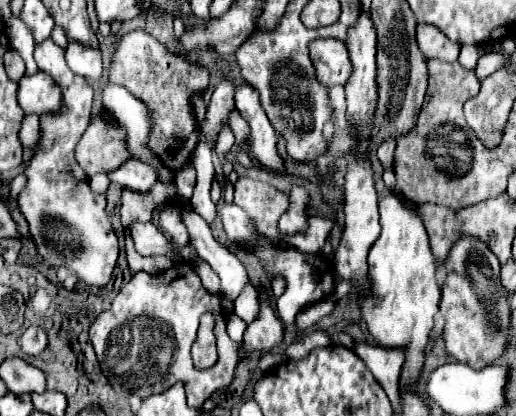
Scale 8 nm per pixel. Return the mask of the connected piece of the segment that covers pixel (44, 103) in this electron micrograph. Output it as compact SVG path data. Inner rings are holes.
M38 71L34 75L24 75L18 81L18 105L26 115L56 111L60 109L60 89L48 73Z

